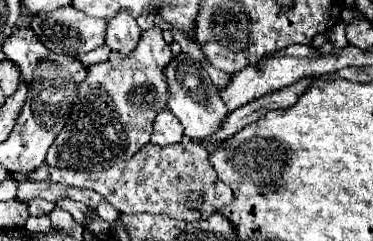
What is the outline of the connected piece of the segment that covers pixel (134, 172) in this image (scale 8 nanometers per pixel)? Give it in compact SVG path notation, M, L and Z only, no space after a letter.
M187 138L171 146L157 146L149 142L141 146L141 150L133 154L129 160L101 172L61 170L41 164L33 172L25 174L25 178L33 182L49 180L49 182L61 182L77 188L95 190L107 202L111 202L121 214L149 212L149 214L165 214L169 218L195 222L209 218L213 212L229 204L229 200L233 198L231 188L221 180L217 180L217 174L209 164L207 154L209 152L201 144L195 142L191 144Z

